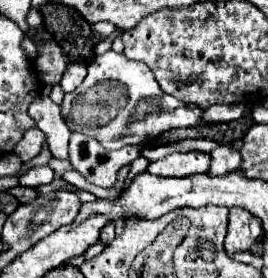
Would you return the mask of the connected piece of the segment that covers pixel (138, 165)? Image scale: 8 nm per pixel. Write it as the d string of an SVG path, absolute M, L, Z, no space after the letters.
M139 156L136 160L133 161L131 164L131 170L127 176L127 180L125 180L125 184L123 187L123 190L127 188L127 186L131 183L131 180L141 172L146 171L147 167L149 166L150 161L148 161L146 158Z

